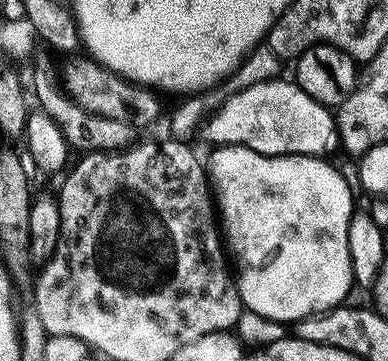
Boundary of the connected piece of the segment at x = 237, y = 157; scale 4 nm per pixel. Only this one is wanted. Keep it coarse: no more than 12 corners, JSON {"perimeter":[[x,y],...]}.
{"perimeter":[[211,149],[247,311],[353,291],[348,180],[318,156]]}

